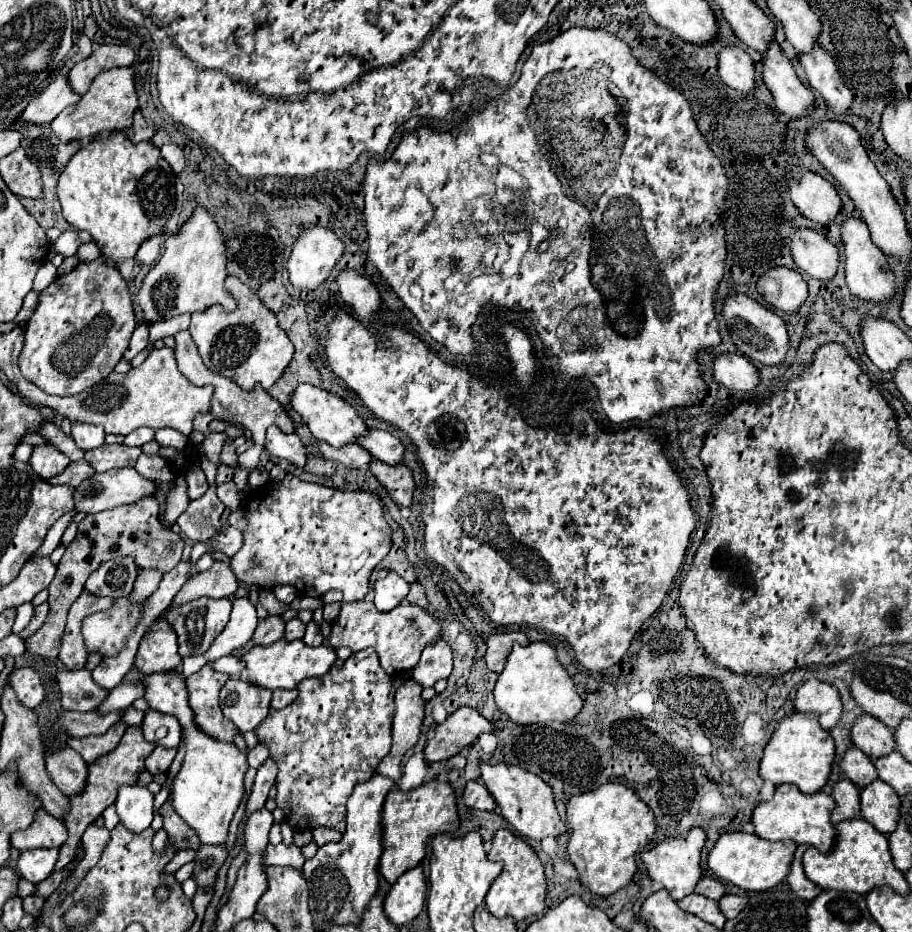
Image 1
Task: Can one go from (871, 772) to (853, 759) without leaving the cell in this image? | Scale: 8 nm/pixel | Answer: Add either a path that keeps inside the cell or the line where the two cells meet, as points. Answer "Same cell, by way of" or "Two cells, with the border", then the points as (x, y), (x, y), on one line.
Same cell, by way of (864, 760)

